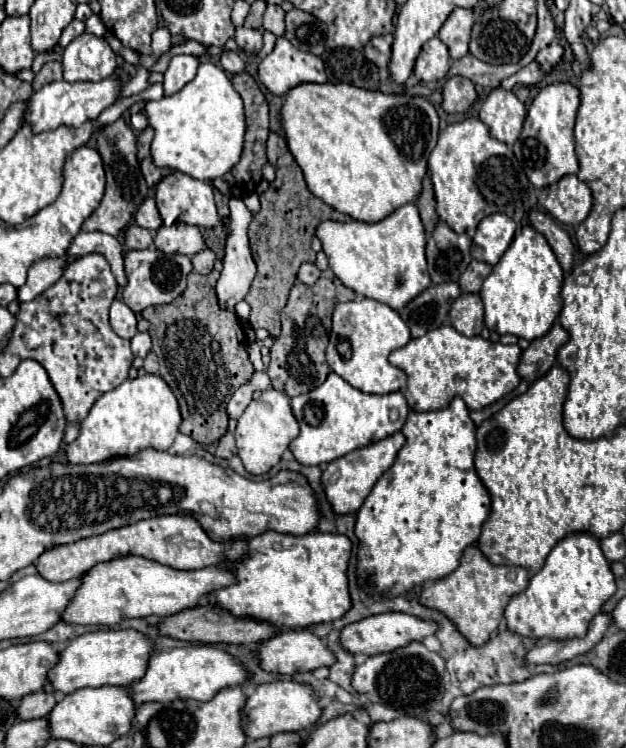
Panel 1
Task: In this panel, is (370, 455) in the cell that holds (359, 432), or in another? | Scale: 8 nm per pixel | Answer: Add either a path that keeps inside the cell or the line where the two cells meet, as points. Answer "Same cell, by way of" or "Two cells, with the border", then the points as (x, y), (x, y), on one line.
Two cells, with the border (341, 458), (341, 456), (345, 456), (345, 454), (349, 454), (353, 450), (364, 448), (369, 446), (369, 444), (375, 444), (379, 440), (392, 436)

